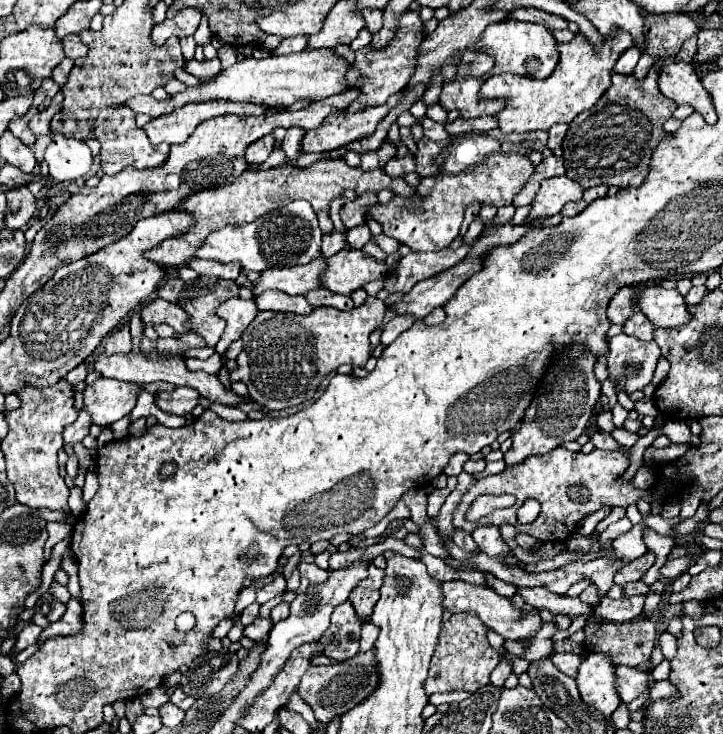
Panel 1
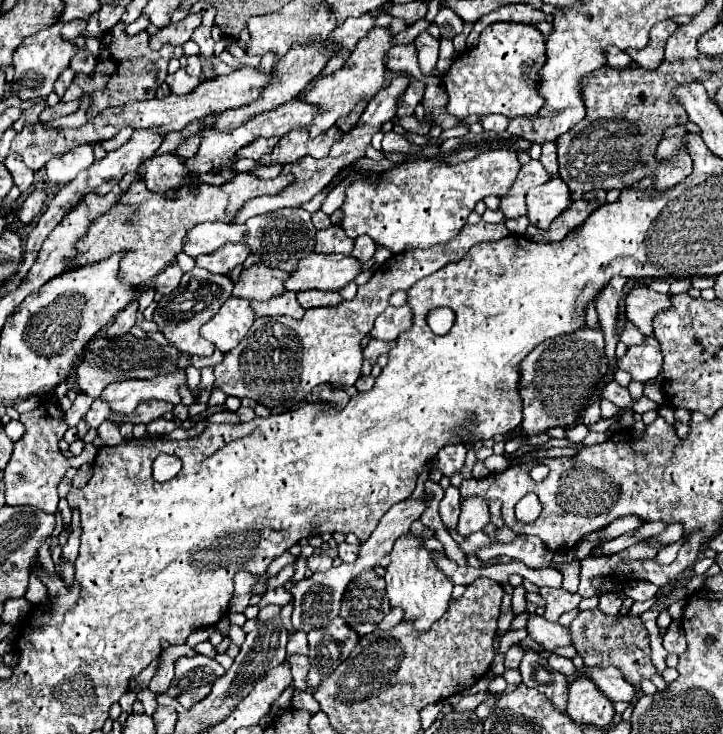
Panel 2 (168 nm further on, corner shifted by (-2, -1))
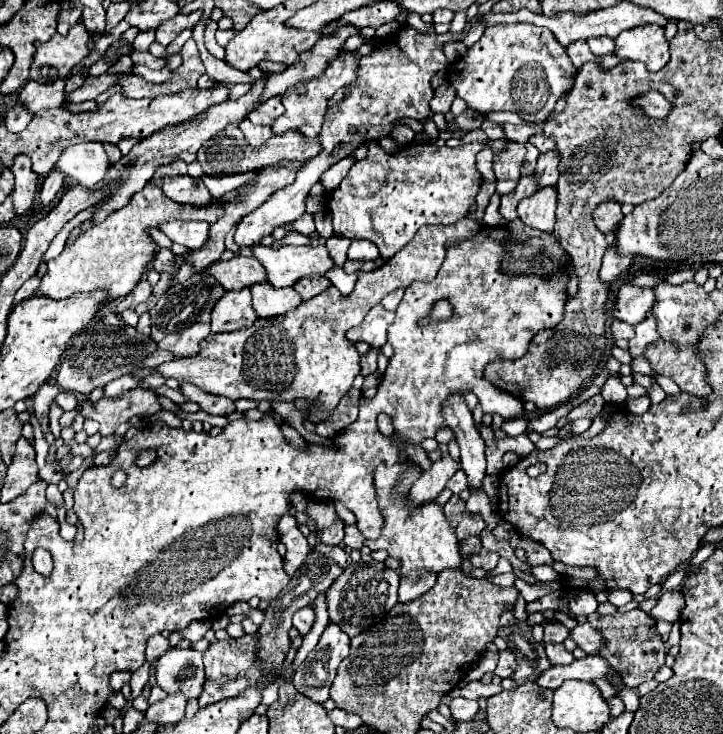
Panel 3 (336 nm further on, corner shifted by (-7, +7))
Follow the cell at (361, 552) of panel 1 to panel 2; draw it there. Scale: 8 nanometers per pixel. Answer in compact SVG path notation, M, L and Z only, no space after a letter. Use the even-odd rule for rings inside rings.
M338 544L338 556L342 558L342 562L354 562L358 556L358 548L360 544Z

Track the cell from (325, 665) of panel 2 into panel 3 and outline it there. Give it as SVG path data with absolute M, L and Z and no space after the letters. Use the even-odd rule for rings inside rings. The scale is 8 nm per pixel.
M333 622L321 634L319 644L309 652L307 660L297 668L293 686L315 702L329 698L329 686L335 680L335 672L349 656L349 636Z

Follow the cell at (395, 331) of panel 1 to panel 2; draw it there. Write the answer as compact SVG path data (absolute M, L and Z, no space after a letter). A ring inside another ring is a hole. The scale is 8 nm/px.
M370 340L368 342L368 346L362 350L362 354L364 354L364 360L368 360L370 364L376 364L376 360L378 360L378 356L380 354L386 354L390 348L394 348L396 344L394 342L380 342L380 340Z

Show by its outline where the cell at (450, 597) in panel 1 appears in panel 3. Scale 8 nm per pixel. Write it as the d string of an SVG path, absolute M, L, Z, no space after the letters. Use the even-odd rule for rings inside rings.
M585 622L585 624L577 624L577 626L569 632L569 638L575 640L577 646L579 646L581 650L585 650L587 654L595 654L595 652L601 648L601 642L603 642L601 634L599 634L595 628L591 628L587 622Z

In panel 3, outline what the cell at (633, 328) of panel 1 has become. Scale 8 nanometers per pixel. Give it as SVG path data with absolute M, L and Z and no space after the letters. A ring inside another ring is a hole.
M615 320L611 324L611 332L613 336L619 340L619 338L625 338L625 340L631 340L631 336L635 336L635 328L627 322L621 322L621 320Z

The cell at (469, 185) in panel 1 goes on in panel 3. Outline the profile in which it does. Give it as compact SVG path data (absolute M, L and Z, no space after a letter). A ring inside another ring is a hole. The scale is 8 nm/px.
M507 140L471 142L457 148L411 142L397 154L387 154L377 142L371 142L367 158L353 164L341 186L337 186L327 200L335 234L351 240L367 238L377 244L381 258L389 260L411 242L421 226L455 224L469 214L469 208L475 204L475 196L485 182L475 166L475 156L485 146L495 154L501 154Z

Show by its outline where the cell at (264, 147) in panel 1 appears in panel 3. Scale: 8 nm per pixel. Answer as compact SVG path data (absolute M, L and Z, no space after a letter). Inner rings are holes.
M243 120L243 122L239 124L239 128L241 128L241 132L245 134L245 140L247 140L253 148L263 148L263 144L273 136L271 126L255 126L255 124L251 124L249 120Z

